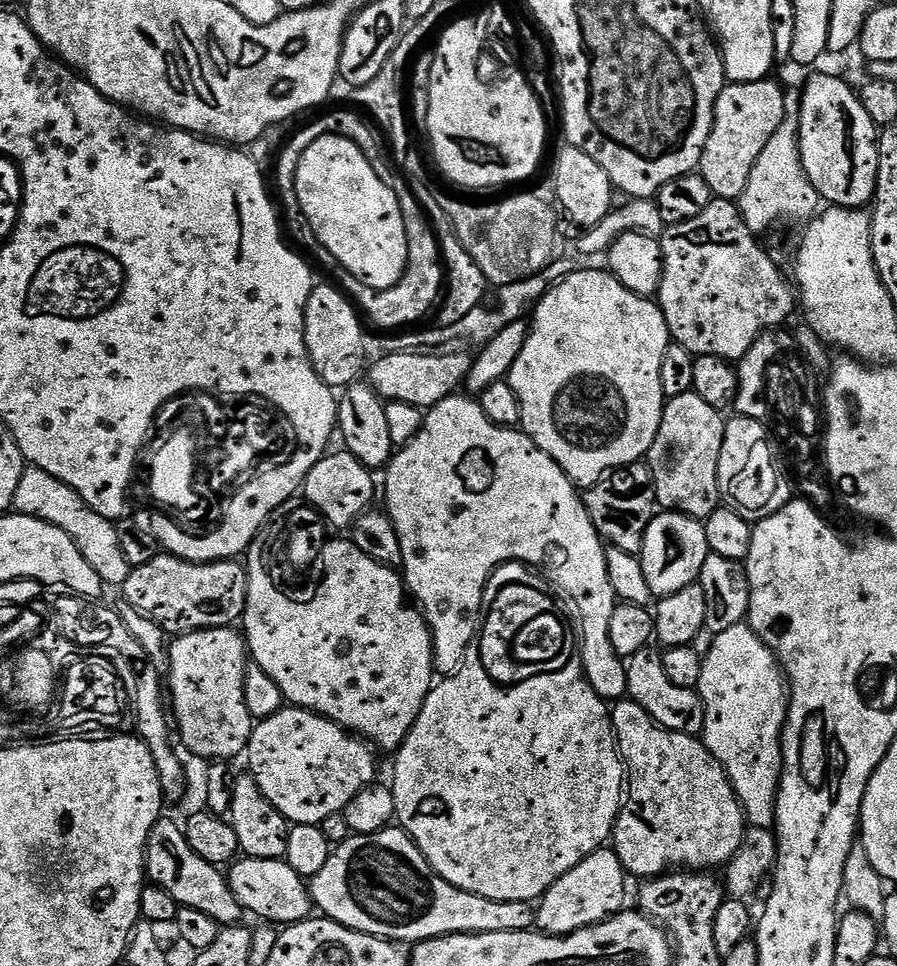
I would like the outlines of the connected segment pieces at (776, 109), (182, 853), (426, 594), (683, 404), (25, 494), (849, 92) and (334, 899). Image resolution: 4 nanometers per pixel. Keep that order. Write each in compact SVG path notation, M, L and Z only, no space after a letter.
M772 78L729 83L720 91L710 138L702 150L698 169L699 175L710 186L713 197L736 202L743 192L745 195L749 191L758 154L766 150L766 142L770 142L774 130L782 126L785 111L784 92Z
M161 818L150 830L148 845L144 848L144 866L146 876L155 887L166 890L170 898L181 908L202 910L202 914L210 914L214 922L221 926L236 926L241 923L242 909L238 898L228 885L228 877L217 865L206 862L206 858L198 858L194 850L190 850L190 842L186 842L183 827L168 818Z
M453 394L448 396L442 402L438 402L432 408L427 409L424 425L418 435L414 437L409 444L403 445L388 461L388 467L383 473L384 484L382 480L382 500L384 496L383 507L392 520L394 530L398 530L398 542L402 546L402 575L404 583L408 585L408 591L414 597L415 603L419 605L424 613L424 619L428 621L428 629L432 632L432 667L435 675L440 678L453 676L462 666L464 653L472 644L472 639L480 629L482 619L480 611L484 601L484 591L488 585L488 579L492 573L502 564L520 563L527 564L529 568L536 571L539 575L564 595L576 609L579 620L580 616L580 633L578 636L580 661L584 663L584 676L590 682L590 686L596 693L604 699L605 702L615 702L625 699L628 694L626 686L626 664L621 657L617 656L614 646L610 646L610 621L612 614L617 606L617 598L614 594L614 588L610 583L610 574L606 567L606 546L604 541L597 533L597 528L586 510L581 493L578 491L572 479L569 478L537 444L524 433L523 430L514 428L500 428L482 410L479 399L471 395Z
M693 391L665 403L658 434L646 457L656 491L656 503L663 511L681 512L703 522L710 514L714 514L716 508L721 507L718 458L722 454L726 420L720 416L723 416L721 409L710 406L710 402L702 402L702 398L698 398L698 394Z
M25 467L22 482L18 482L18 490L14 490L12 508L19 515L38 518L58 526L58 530L66 530L74 546L82 550L82 558L86 558L86 562L94 566L98 578L102 578L105 585L123 586L126 582L130 569L126 554L122 554L122 546L118 546L118 530L115 523L102 518L102 514L95 512L73 488L66 486L66 482L46 474L46 470L41 468Z
M812 74L800 96L800 161L821 201L838 208L867 209L878 182L878 125L866 114L855 88L842 78Z
M389 826L383 828L380 832L374 834L366 834L365 836L350 835L348 840L342 841L341 844L333 847L332 853L328 856L326 866L322 866L322 870L318 870L318 874L311 877L310 891L312 894L313 905L317 909L320 908L325 917L334 921L335 924L346 926L355 932L365 932L371 936L378 936L385 940L393 942L401 942L400 940L412 940L411 942L419 942L421 940L433 940L439 936L457 936L458 934L502 934L503 932L527 932L535 925L536 913L533 905L529 901L522 902L502 902L494 898L482 898L478 894L470 894L466 890L462 890L458 886L454 886L450 882L446 882L446 878L442 878L430 866L430 862L422 854L422 850L412 841L412 837L399 826Z

